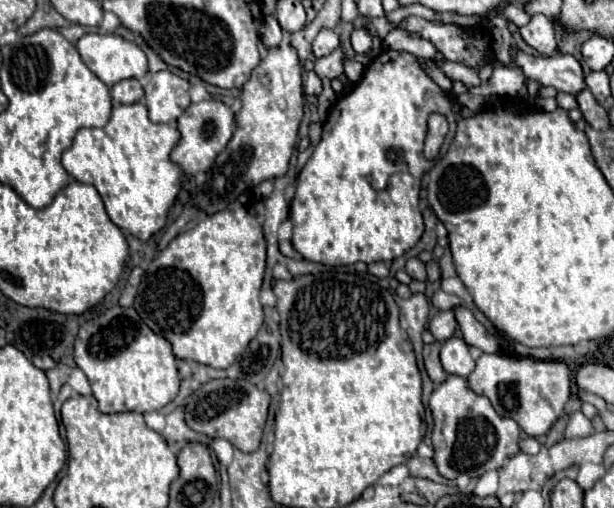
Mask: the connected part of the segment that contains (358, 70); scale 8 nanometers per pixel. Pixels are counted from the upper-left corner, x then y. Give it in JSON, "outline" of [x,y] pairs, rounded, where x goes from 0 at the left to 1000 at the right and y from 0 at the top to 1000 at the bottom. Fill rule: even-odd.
{"outline":[[[565,114],[562,118],[562,150],[572,157],[572,161],[581,161],[591,146],[591,126],[575,118],[575,114]]]}

